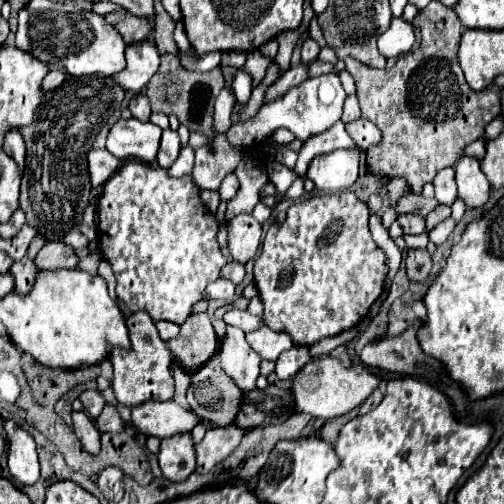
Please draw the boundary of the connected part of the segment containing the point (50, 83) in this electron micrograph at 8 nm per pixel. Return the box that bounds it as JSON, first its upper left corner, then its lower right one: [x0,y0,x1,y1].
[42,69,66,93]

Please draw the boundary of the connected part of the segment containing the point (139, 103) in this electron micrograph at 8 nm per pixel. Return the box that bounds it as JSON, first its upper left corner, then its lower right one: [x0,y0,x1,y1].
[128,95,150,121]

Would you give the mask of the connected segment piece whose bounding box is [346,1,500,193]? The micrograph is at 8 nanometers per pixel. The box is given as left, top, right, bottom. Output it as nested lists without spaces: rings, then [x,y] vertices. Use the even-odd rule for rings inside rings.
[[[432,1],[424,11],[420,11],[412,25],[422,33],[422,43],[416,51],[400,55],[396,65],[390,69],[368,69],[366,65],[348,59],[346,71],[356,81],[356,95],[362,107],[362,117],[372,121],[382,131],[382,143],[368,151],[370,171],[382,177],[404,177],[412,193],[420,193],[424,183],[430,183],[436,173],[444,167],[456,165],[462,149],[482,137],[484,127],[498,117],[500,97],[496,91],[484,89],[480,93],[472,91],[464,79],[464,73],[458,65],[458,43],[462,37],[462,23],[456,19],[454,9],[444,7],[440,1]]]

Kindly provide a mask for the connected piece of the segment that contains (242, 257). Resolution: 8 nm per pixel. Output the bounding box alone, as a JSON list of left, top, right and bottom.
[228,215,262,263]

